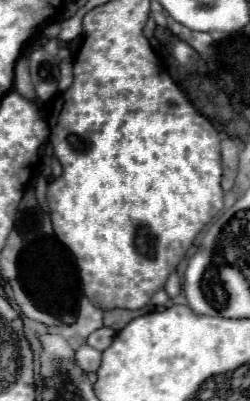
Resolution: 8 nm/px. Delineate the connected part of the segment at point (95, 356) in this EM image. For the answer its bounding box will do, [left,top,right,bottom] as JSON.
[76,345,102,373]

